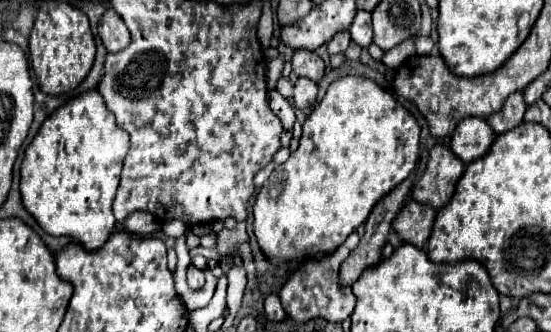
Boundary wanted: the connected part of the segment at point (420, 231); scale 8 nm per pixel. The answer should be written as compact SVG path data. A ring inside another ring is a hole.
M412 199L398 211L394 219L394 231L404 243L422 249L428 243L434 217L436 217L436 209Z

